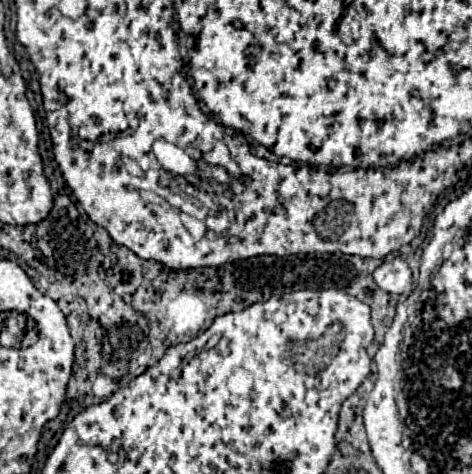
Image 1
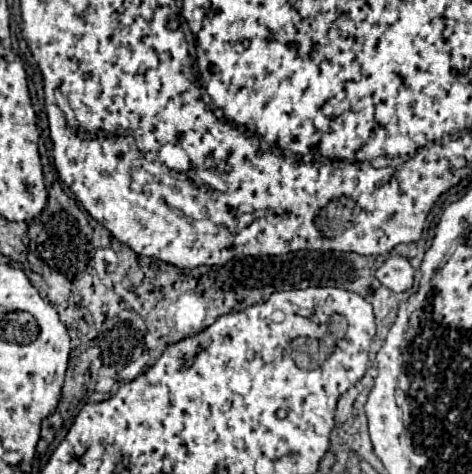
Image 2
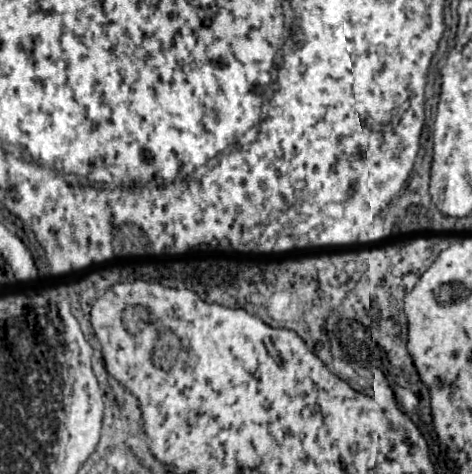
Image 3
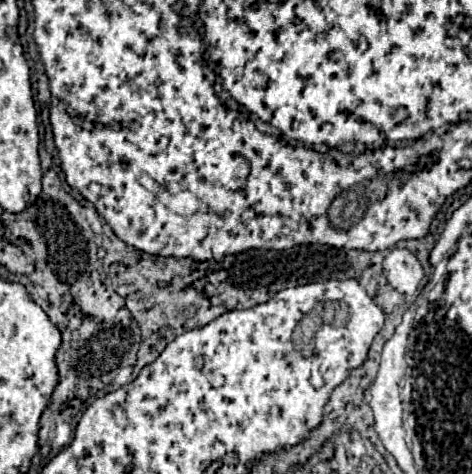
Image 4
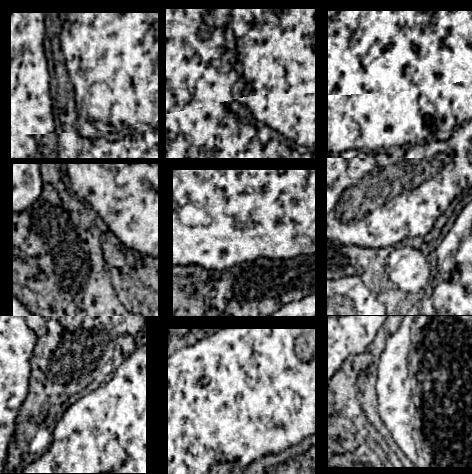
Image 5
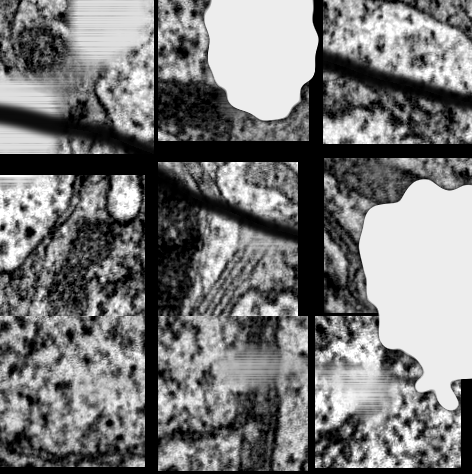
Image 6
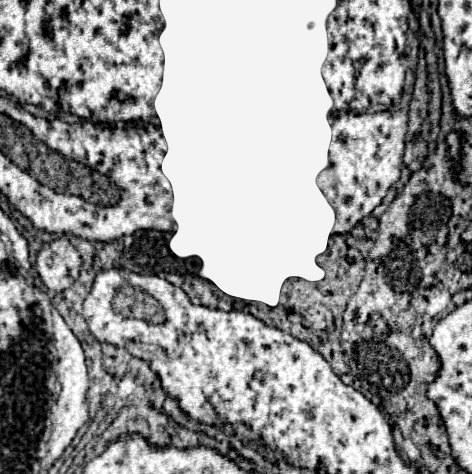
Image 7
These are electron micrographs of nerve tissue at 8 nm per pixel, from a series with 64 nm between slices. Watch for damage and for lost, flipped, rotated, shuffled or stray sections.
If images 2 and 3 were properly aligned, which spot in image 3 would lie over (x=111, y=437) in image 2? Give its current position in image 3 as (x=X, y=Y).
(x=359, y=436)

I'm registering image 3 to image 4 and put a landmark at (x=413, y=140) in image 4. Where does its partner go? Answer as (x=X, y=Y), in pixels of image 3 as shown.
(x=60, y=166)

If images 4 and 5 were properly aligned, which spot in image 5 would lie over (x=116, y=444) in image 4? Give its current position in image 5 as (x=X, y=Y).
(x=94, y=444)

